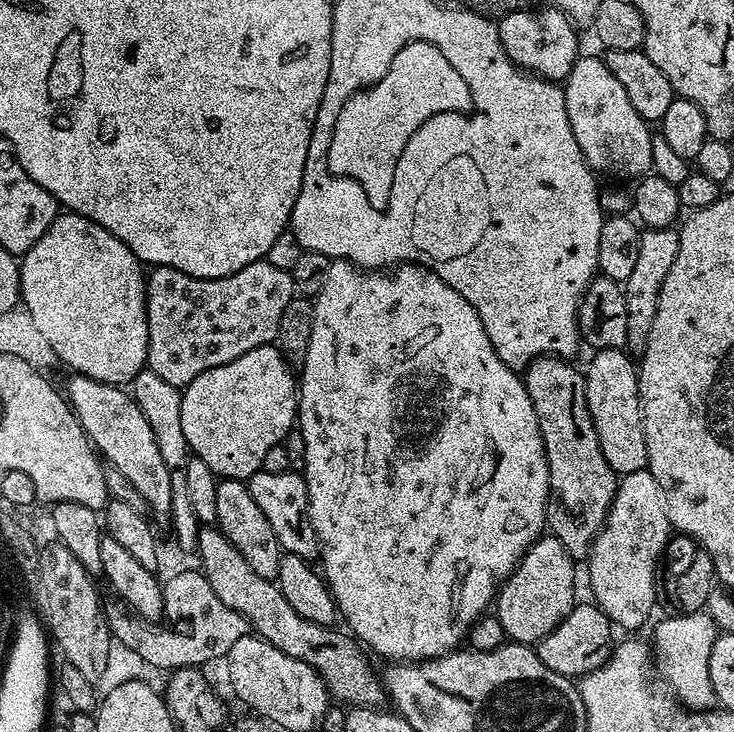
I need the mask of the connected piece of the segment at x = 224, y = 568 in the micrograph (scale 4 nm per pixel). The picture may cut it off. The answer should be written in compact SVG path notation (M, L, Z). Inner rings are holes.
M204 526L199 529L195 553L200 554L199 571L210 582L214 594L218 594L226 606L245 616L253 633L263 637L284 654L314 666L329 693L335 699L337 696L341 705L374 709L383 705L380 703L386 700L386 689L378 672L372 669L371 662L364 657L365 649L347 631L334 632L333 627L302 618L280 593L276 582L262 578L250 570L246 558L238 554L236 547L225 538L219 527Z

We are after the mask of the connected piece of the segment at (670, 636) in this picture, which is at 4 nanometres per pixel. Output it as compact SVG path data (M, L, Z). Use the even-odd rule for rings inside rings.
M707 611L674 614L672 618L666 618L656 626L656 648L660 651L660 660L658 656L659 675L660 672L664 675L671 695L693 712L707 712L717 703L716 691L710 682L710 650L716 641L718 629L709 614Z

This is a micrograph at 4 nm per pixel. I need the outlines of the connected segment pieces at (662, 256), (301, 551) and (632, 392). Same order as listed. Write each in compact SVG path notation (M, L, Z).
M675 227L644 228L640 233L638 263L630 273L630 278L622 281L626 298L627 347L633 353L643 353L646 342L650 338L650 329L654 326L654 317L658 314L658 298L662 294L662 282L666 282L666 274L670 274L670 266L674 266L674 258L678 258L679 241L680 234Z
M261 470L249 476L246 483L254 502L258 502L258 510L266 514L266 522L270 522L270 530L274 530L281 549L309 562L315 561L320 550L320 539L316 536L308 513L308 487L303 475L296 470L282 474L270 474Z
M602 348L593 356L596 357L586 367L584 385L602 454L606 454L606 462L610 462L612 469L620 476L643 472L648 467L648 455L640 413L640 377L637 365L624 348Z

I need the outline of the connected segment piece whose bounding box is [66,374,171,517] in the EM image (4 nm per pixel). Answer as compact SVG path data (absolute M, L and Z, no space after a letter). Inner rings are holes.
M79 374L69 377L66 399L97 453L107 463L118 466L118 470L122 470L122 474L134 482L134 490L146 498L148 512L153 517L167 517L171 510L171 470L163 462L154 431L133 397L127 391L124 393L123 387L115 384L98 382Z

